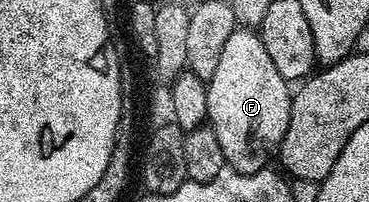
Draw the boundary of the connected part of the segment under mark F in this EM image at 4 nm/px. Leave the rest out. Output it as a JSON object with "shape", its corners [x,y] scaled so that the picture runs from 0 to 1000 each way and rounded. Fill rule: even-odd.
{"shape":[[[642,134],[623,193],[612,193],[612,233],[602,233],[602,277],[591,287],[591,337],[558,416],[561,614],[580,668],[591,668],[615,832],[650,856],[696,856],[718,832],[726,792],[751,772],[775,668],[791,460],[783,406],[753,371],[732,272],[721,272],[702,158],[672,134]]]}

